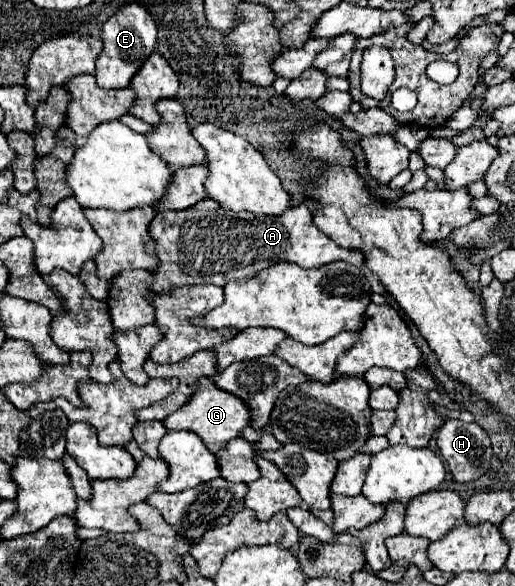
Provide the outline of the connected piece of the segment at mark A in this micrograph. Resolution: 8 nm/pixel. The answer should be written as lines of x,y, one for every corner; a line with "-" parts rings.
209,198
179,212
159,212
149,228
151,238
155,240
159,268
153,270
153,284
147,284
147,288
151,292
167,294
171,286
183,284
225,286
227,282
255,276
259,270
281,262
293,262
301,268
315,268
335,260
363,266
365,256
359,250
343,248
325,236
313,224
311,212
313,210
307,204
287,208
281,216
229,212
215,206

